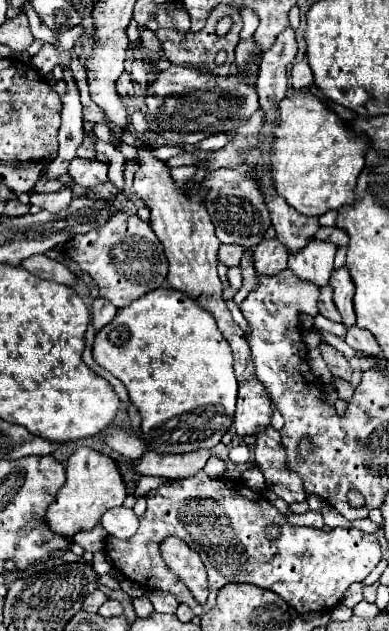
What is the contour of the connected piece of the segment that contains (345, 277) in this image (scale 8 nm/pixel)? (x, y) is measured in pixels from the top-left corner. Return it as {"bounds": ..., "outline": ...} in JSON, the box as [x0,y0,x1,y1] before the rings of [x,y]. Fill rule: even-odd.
{"bounds":[329,267,355,325],"outline":[[[341,267],[341,269],[333,271],[329,283],[335,289],[335,305],[343,317],[343,323],[353,325],[355,323],[355,309],[353,309],[355,283],[351,279],[351,273],[345,267]]]}

